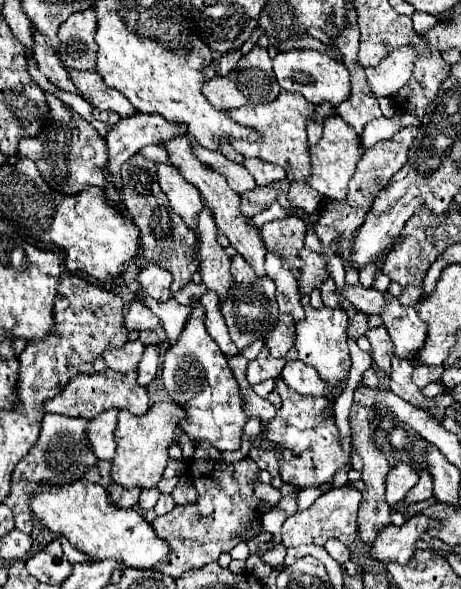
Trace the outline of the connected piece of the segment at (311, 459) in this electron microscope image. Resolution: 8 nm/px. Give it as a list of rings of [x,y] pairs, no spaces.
[[[281,378],[277,380],[277,392],[281,394],[281,400],[283,400],[283,406],[281,410],[277,412],[275,420],[269,422],[267,430],[263,432],[265,440],[261,438],[255,438],[255,446],[261,446],[265,450],[283,450],[283,448],[289,448],[293,452],[293,458],[291,462],[283,462],[279,460],[281,464],[281,478],[283,482],[295,486],[295,488],[309,488],[309,486],[321,486],[321,484],[327,484],[333,480],[335,472],[339,468],[343,468],[347,464],[347,454],[341,450],[341,444],[339,444],[339,430],[335,426],[335,420],[325,416],[325,410],[331,408],[331,402],[325,398],[325,396],[303,396],[303,394],[297,394],[295,390],[291,390]]]

